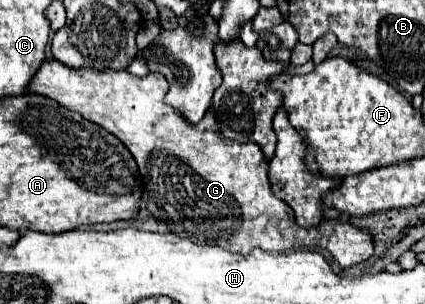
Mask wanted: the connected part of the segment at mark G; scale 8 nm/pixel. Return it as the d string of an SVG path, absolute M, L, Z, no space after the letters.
M45 60L41 68L35 72L35 76L31 78L27 88L33 94L41 94L51 100L57 100L63 108L79 112L83 118L115 134L129 148L135 162L139 164L141 176L145 178L147 188L143 194L143 206L157 220L165 222L173 234L179 234L181 238L187 238L195 244L221 246L237 254L249 254L255 246L265 252L287 252L311 244L321 248L329 248L333 244L333 256L343 268L365 262L373 254L371 232L361 230L349 222L327 220L321 222L319 226L301 228L295 222L293 210L285 202L273 196L267 178L267 160L261 148L253 142L241 144L225 138L211 110L205 114L205 118L199 124L189 124L179 110L173 110L163 102L165 94L169 92L169 84L159 72L149 72L147 76L139 78L129 74L127 70L119 70L119 72L117 70L99 72L93 68L73 70L57 60Z

